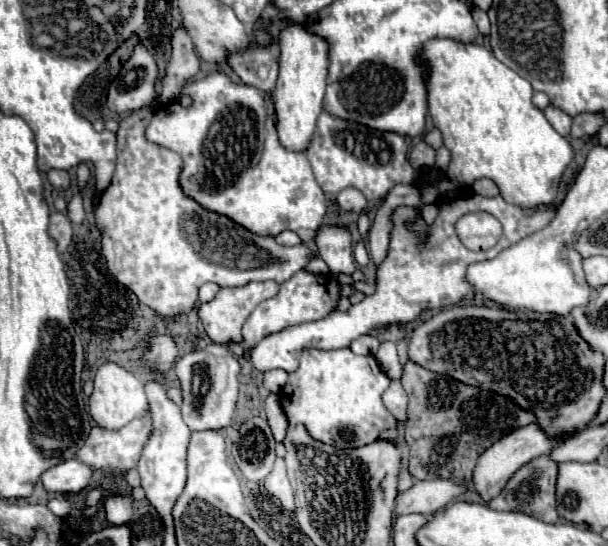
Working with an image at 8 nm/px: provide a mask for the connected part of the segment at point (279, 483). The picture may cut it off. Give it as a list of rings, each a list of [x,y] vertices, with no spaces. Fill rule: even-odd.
[[[277,458],[273,472],[265,478],[265,488],[267,488],[267,492],[271,496],[275,496],[275,498],[281,500],[283,508],[289,508],[289,510],[295,508],[293,490],[291,490],[291,484],[287,480],[287,474],[285,474],[285,462],[281,458]]]

